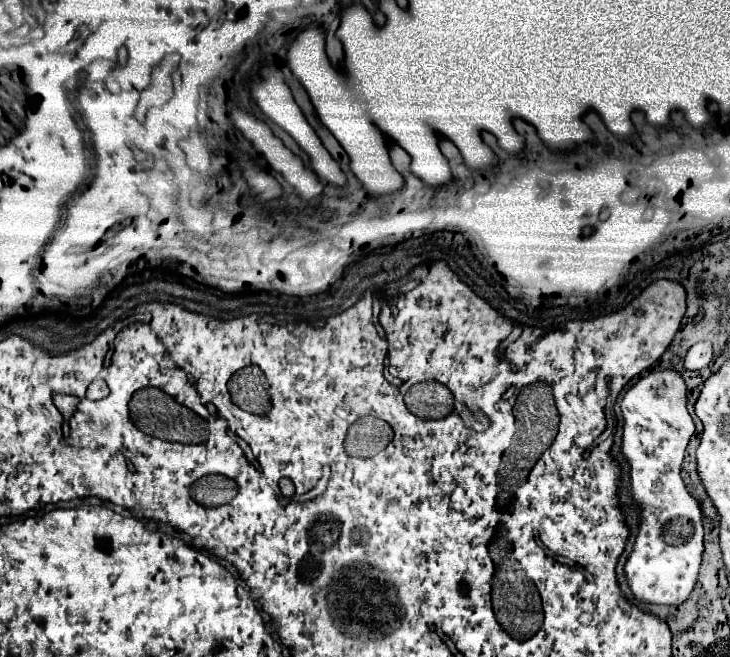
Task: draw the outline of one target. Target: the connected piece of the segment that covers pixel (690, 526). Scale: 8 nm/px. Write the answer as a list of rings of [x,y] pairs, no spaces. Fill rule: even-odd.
[[[673,368],[667,370],[653,370],[639,378],[635,386],[631,386],[623,400],[623,438],[621,438],[621,454],[629,462],[631,468],[631,500],[639,514],[639,532],[633,544],[633,552],[625,562],[625,578],[633,592],[633,596],[643,604],[657,604],[657,606],[681,606],[691,598],[699,568],[703,560],[703,516],[699,502],[689,494],[685,482],[681,480],[681,462],[685,456],[685,448],[695,432],[693,418],[687,410],[687,386],[681,374]]]

